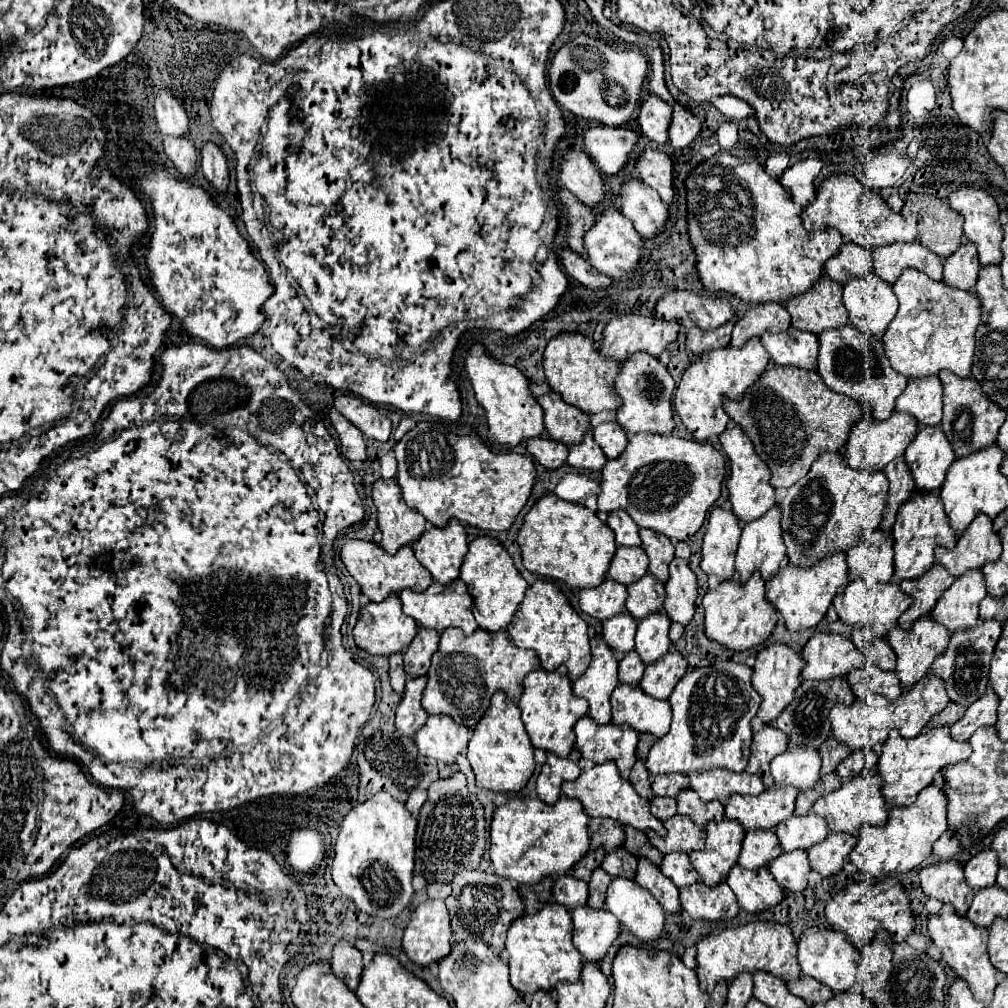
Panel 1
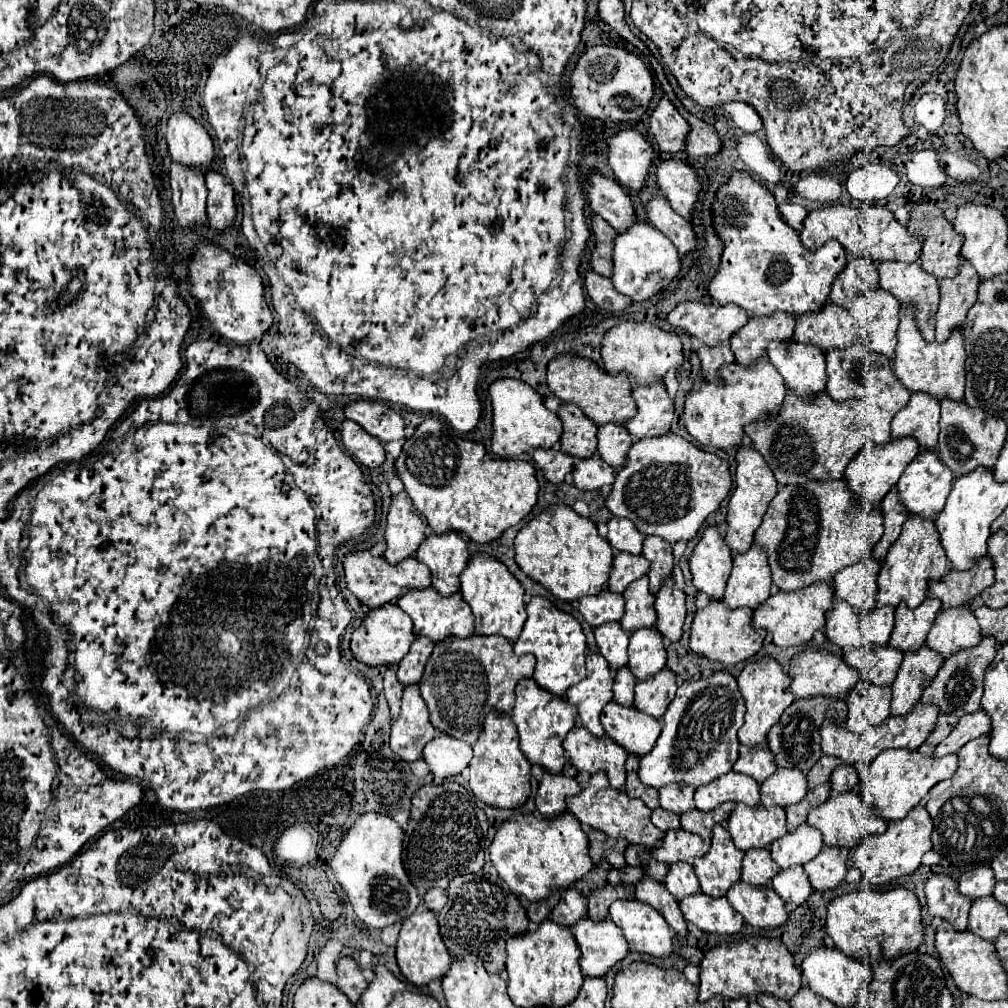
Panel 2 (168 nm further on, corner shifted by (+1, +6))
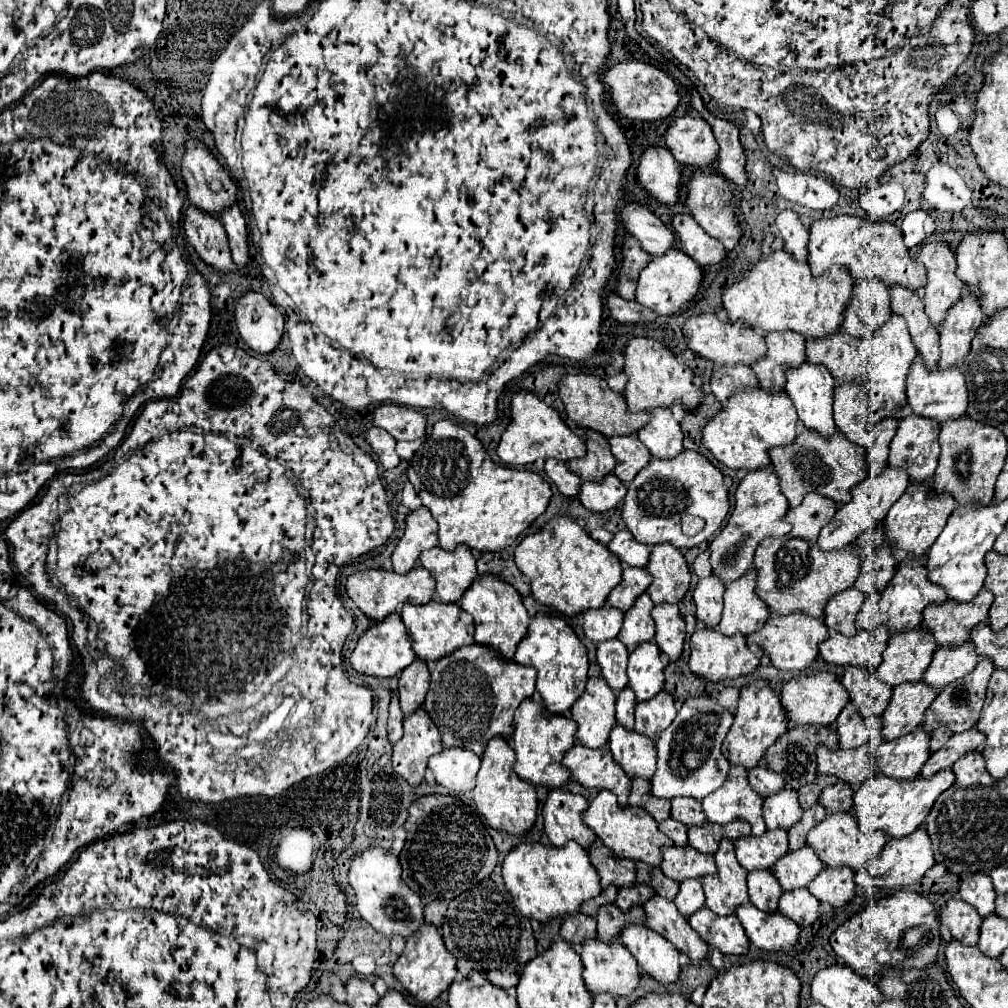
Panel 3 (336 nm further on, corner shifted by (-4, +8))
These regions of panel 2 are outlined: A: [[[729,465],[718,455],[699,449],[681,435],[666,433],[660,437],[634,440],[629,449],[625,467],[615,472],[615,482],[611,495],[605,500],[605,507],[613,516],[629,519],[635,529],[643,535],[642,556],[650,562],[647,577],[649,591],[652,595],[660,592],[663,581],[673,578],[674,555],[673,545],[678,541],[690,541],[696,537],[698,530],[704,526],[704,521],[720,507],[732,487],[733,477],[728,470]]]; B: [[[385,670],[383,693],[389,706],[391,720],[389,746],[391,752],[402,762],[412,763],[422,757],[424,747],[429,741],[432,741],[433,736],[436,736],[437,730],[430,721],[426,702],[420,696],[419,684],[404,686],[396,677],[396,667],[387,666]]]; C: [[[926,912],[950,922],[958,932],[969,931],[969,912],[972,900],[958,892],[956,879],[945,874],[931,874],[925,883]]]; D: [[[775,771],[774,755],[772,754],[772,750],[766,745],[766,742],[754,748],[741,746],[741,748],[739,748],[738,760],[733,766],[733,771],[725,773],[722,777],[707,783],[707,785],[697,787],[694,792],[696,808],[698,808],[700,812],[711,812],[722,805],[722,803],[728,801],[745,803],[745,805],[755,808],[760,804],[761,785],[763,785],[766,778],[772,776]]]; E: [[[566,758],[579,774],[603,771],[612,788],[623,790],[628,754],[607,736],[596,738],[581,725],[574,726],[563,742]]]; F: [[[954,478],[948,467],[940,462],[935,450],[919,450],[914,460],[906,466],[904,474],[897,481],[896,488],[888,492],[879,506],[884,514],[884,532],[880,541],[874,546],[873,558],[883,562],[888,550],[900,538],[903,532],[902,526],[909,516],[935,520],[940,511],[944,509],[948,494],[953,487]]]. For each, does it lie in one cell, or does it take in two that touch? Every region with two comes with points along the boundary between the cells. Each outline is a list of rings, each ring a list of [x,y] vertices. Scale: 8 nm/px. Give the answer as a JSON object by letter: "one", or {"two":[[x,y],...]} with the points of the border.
{"A":{"two":[[645,538],[648,535],[656,535],[671,544]]},"B":{"two":[[405,686],[400,700],[399,714],[391,722]]},"C":"one","D":{"two":[[733,771],[747,774],[760,785]]},"E":"one","F":{"two":[[896,488],[897,499],[909,515]]}}

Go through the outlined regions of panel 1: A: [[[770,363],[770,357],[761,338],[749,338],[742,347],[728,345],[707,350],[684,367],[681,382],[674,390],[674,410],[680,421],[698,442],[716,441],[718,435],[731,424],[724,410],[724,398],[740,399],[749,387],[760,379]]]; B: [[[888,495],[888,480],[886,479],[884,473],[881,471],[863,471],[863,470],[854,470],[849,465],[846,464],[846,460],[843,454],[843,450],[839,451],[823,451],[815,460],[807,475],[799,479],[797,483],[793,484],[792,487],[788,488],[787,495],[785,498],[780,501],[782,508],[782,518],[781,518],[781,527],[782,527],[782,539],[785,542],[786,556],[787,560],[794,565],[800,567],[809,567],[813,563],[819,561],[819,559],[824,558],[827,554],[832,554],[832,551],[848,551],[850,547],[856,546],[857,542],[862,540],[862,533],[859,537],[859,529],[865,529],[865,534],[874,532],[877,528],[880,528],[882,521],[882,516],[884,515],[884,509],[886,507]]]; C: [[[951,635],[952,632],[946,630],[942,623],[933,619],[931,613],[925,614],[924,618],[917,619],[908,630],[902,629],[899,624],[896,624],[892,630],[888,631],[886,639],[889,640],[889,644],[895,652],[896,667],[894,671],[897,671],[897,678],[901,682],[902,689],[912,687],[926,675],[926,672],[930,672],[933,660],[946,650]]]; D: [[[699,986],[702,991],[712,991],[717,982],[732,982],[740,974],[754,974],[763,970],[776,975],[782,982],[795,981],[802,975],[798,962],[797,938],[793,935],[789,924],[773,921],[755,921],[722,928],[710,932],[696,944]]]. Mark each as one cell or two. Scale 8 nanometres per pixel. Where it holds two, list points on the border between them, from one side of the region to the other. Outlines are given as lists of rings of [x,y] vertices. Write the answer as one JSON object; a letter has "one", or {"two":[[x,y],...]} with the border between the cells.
{"A":"one","B":"one","C":"one","D":"one"}

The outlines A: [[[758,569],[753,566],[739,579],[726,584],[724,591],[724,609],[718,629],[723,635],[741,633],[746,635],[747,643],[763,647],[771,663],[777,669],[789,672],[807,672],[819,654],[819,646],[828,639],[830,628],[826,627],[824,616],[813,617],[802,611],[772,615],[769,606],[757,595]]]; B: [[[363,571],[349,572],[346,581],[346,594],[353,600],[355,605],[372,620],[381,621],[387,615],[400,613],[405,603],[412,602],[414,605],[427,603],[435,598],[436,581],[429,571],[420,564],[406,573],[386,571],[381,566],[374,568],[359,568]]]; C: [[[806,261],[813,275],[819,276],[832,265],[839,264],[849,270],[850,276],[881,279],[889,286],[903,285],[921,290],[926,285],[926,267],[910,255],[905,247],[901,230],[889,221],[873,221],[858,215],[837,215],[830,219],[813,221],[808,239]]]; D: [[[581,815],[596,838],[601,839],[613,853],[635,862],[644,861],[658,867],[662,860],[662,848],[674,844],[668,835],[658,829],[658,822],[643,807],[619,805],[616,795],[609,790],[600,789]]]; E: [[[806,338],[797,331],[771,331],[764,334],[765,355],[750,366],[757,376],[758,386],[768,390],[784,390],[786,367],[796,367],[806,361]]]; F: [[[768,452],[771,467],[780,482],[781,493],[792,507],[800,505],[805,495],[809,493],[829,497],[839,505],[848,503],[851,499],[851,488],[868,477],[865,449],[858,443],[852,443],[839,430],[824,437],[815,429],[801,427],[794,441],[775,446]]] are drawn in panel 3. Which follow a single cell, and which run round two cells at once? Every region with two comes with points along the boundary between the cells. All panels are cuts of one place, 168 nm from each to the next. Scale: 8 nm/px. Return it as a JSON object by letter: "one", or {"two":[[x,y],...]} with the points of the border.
{"A":{"two":[[772,615],[757,630],[746,636]]},"B":"one","C":"one","D":"one","E":"one","F":"one"}

